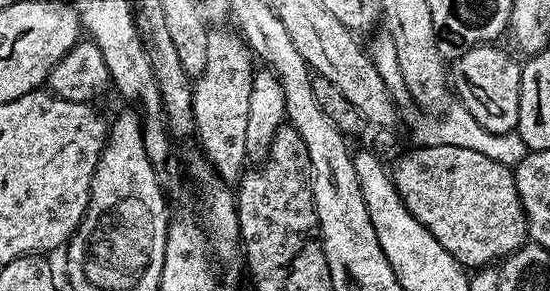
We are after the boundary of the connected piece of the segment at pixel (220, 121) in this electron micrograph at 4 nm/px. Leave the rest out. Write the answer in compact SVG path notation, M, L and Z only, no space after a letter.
M216 29L209 36L209 60L205 72L193 82L194 137L199 138L202 157L227 184L238 183L245 173L243 162L248 161L245 131L249 125L249 96L253 92L256 69L246 41L238 33L226 34Z

